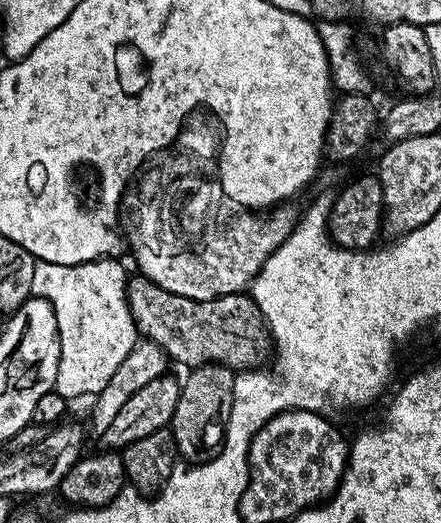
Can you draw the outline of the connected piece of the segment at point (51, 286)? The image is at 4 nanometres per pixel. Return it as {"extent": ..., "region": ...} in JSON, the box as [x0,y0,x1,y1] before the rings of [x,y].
{"extent":[32,257,138,400],"region":[[[115,257],[100,258],[96,262],[83,262],[73,266],[37,262],[34,268],[32,293],[37,298],[44,298],[54,308],[54,316],[58,322],[60,337],[60,359],[58,360],[58,376],[54,387],[55,393],[66,400],[95,396],[110,384],[110,376],[118,372],[118,364],[130,356],[130,352],[138,341],[136,322],[128,307],[128,278],[124,274],[124,266]]]}

